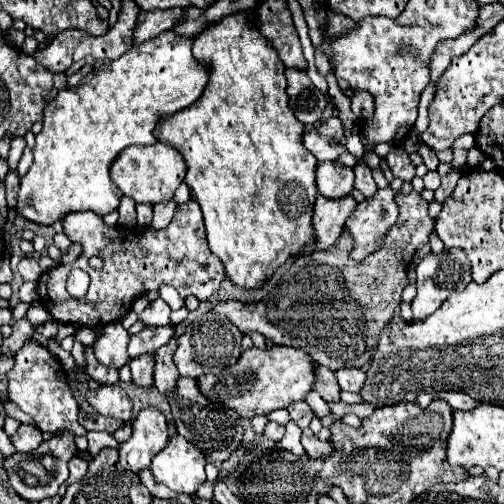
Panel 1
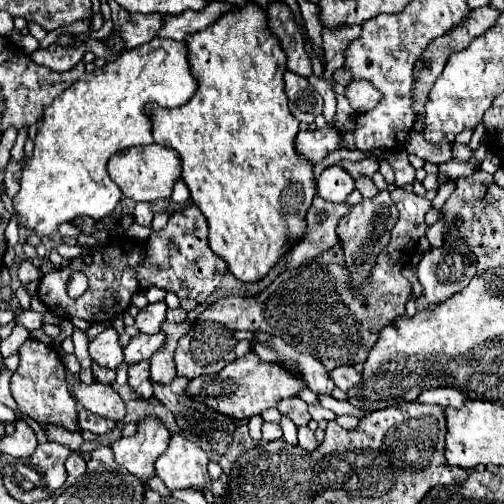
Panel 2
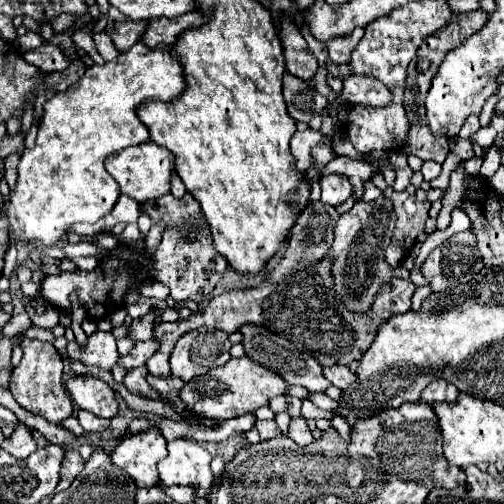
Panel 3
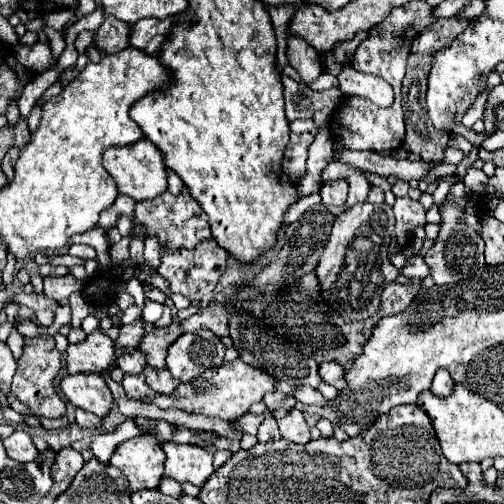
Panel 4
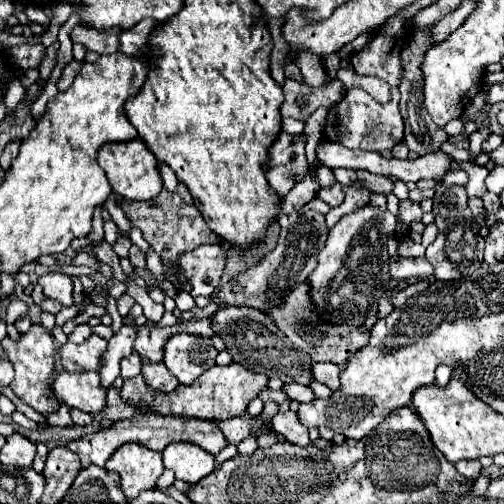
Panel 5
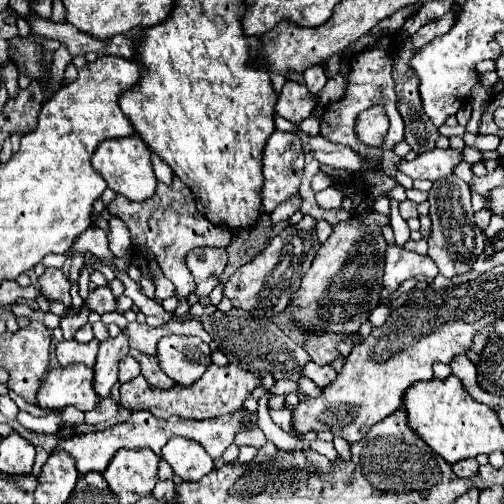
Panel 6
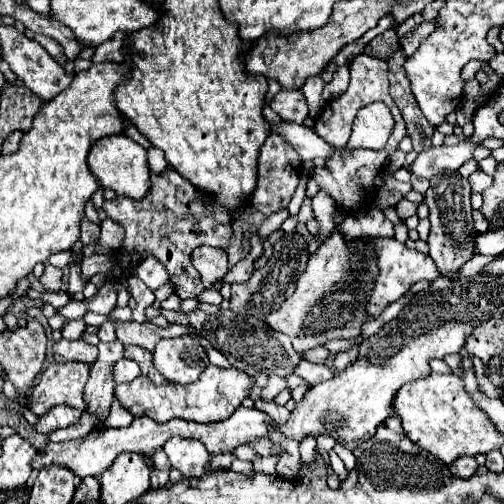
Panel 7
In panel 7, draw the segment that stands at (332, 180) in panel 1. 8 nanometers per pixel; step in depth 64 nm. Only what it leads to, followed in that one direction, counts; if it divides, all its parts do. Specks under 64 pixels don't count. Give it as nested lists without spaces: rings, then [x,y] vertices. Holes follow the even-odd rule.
[[[318,192],[312,198],[312,212],[314,212],[314,220],[318,222],[318,230],[320,230],[316,242],[324,244],[326,236],[332,234],[332,230],[336,228],[336,222],[334,222],[336,206],[334,206],[334,200],[326,192]]]

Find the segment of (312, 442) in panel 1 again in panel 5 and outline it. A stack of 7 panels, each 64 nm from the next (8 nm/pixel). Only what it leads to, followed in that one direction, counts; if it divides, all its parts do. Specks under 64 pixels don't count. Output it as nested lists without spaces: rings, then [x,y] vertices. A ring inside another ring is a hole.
[[[288,410],[288,412],[278,412],[274,418],[272,418],[272,424],[274,428],[292,444],[296,446],[308,446],[310,438],[308,438],[308,428],[304,428],[300,422],[298,422],[298,416],[296,412]]]

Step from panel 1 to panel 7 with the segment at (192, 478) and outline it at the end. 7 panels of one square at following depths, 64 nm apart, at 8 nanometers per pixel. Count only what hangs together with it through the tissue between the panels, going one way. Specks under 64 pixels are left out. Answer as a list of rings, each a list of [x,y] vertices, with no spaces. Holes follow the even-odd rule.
[[[170,438],[164,444],[164,452],[170,458],[170,464],[182,472],[184,478],[196,478],[208,472],[210,454],[200,440]]]

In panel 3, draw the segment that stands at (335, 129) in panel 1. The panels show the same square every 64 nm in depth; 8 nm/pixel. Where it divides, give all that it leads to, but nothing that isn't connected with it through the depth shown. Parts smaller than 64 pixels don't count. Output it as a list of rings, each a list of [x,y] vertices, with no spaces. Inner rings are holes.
[[[304,130],[304,132],[296,132],[292,136],[290,152],[292,152],[292,158],[294,158],[294,164],[296,164],[298,172],[304,172],[310,166],[312,146],[318,144],[318,142],[324,142],[324,140],[328,140],[328,138],[322,136],[320,130]]]

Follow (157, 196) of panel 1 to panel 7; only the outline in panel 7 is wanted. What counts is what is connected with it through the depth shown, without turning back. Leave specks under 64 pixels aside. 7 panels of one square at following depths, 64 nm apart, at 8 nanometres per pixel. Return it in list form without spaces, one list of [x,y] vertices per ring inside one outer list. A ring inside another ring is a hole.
[[[114,134],[96,140],[96,144],[92,144],[88,154],[88,168],[102,188],[110,188],[118,196],[140,200],[150,190],[150,170],[148,170],[146,150],[124,134]]]

